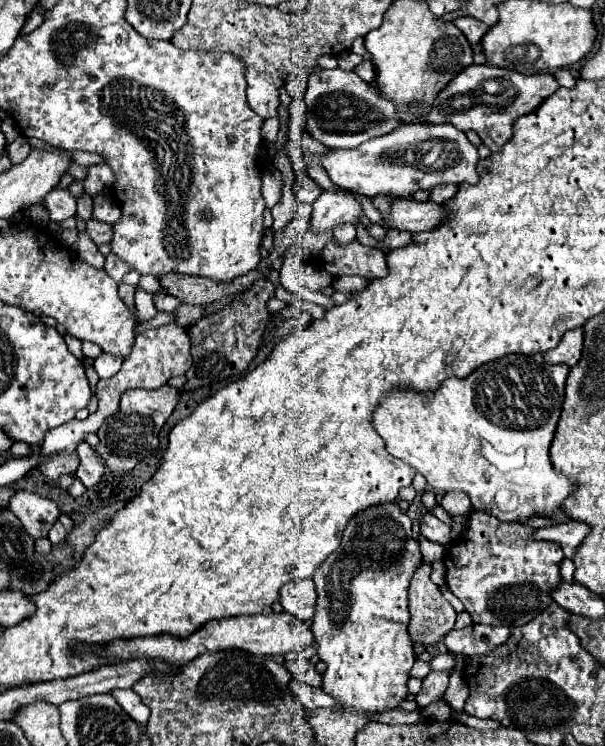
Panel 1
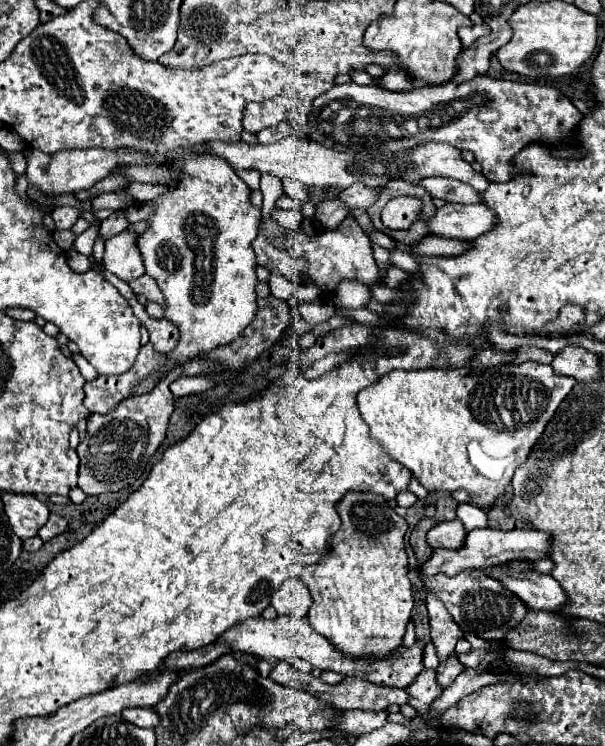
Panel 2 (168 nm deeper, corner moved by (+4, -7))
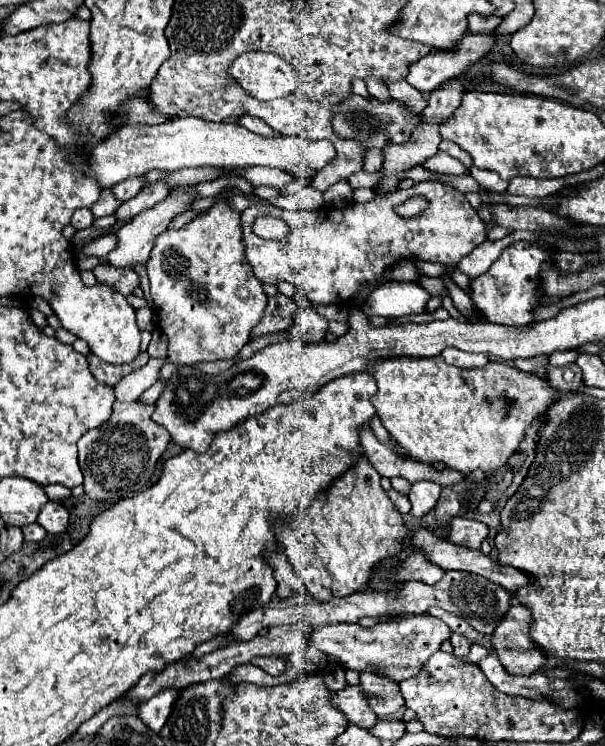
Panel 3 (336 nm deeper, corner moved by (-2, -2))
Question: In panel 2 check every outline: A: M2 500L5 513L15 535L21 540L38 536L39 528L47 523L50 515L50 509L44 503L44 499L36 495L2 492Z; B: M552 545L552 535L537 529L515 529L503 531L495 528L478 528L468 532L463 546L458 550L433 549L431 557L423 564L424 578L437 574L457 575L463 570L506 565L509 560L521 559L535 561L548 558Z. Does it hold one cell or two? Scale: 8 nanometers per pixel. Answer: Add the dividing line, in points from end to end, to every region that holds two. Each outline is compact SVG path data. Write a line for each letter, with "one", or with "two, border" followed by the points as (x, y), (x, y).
A: one
B: one

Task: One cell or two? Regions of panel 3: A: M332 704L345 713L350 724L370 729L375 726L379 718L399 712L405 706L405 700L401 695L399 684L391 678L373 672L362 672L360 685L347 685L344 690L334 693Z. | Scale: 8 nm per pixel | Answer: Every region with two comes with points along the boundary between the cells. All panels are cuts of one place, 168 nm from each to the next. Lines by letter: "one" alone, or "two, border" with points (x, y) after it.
A: two, border (360, 685), (360, 689), (367, 696), (370, 707), (379, 717)

